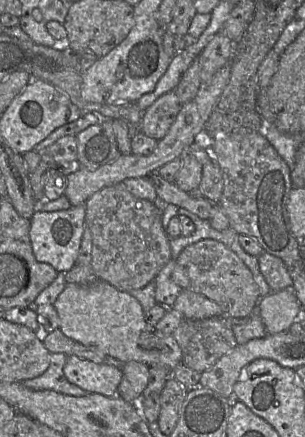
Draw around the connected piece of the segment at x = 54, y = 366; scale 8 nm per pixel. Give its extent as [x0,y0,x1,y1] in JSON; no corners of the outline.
[23,353,89,397]

